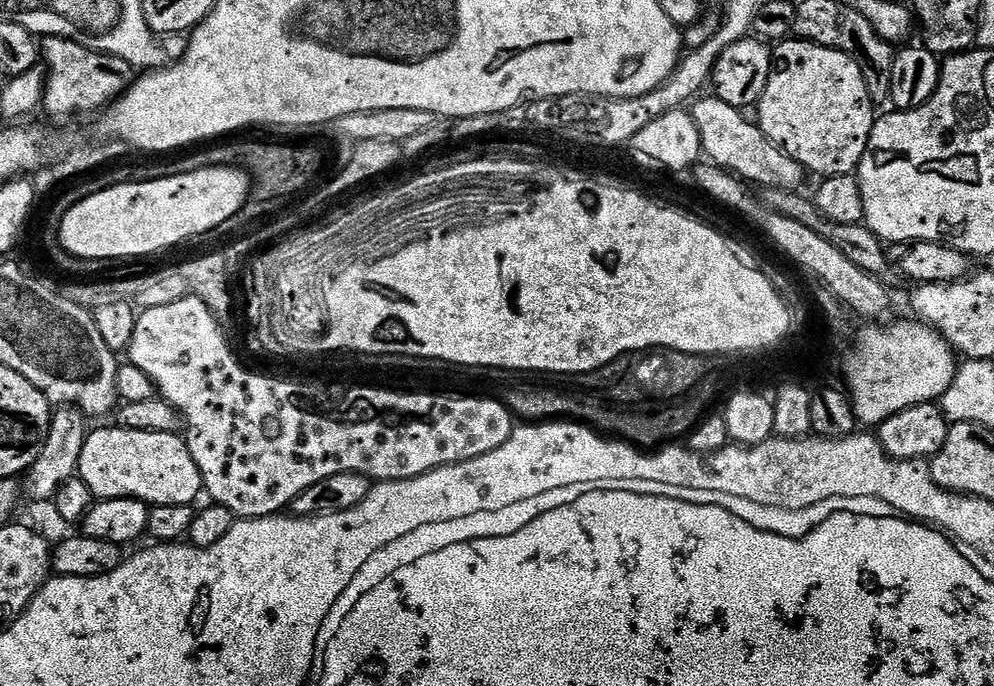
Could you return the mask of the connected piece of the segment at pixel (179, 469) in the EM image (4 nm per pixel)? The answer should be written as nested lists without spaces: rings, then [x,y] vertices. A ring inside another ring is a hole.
[[[109,426],[84,437],[78,479],[100,500],[130,498],[149,506],[195,505],[204,483],[188,449],[187,439],[176,432],[143,432]]]

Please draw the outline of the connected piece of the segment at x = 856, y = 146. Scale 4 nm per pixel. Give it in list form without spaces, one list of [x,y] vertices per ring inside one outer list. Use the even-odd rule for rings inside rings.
[[[799,38],[779,41],[775,45],[774,56],[770,82],[766,82],[766,90],[758,105],[760,129],[769,142],[794,158],[794,162],[798,162],[809,173],[817,172],[817,177],[853,175],[860,167],[872,125],[878,119],[877,109],[862,78],[862,70],[858,70],[858,62],[854,62],[845,52],[823,48]]]

